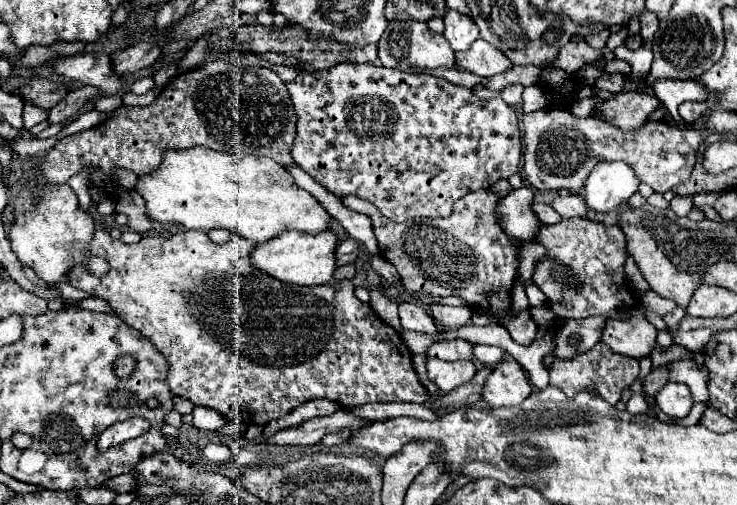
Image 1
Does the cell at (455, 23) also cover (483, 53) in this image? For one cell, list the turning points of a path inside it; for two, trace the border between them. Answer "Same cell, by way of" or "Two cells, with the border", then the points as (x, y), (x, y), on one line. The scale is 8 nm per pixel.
Two cells, with the border (456, 53), (469, 50), (471, 44), (473, 44), (473, 42), (475, 42), (475, 40), (478, 40), (480, 37)

